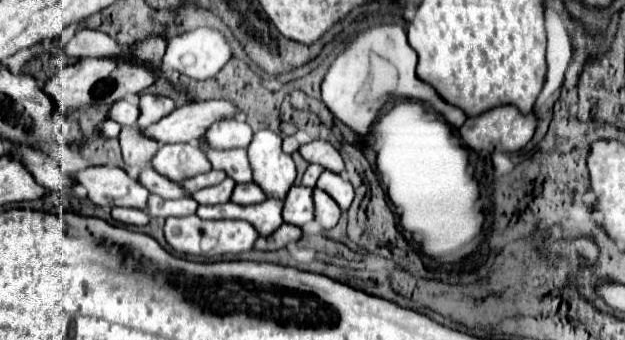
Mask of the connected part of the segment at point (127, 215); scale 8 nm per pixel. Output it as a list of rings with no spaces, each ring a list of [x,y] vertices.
[[[113,208],[111,216],[117,222],[133,224],[133,226],[145,226],[149,222],[149,216],[143,210],[135,210],[135,208]]]

